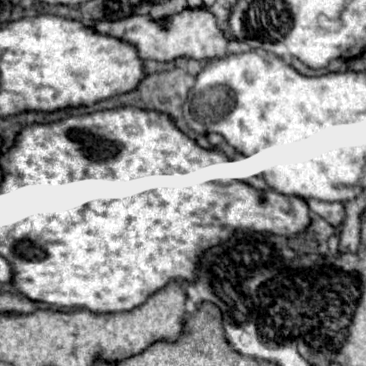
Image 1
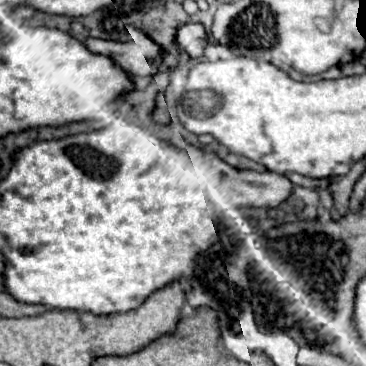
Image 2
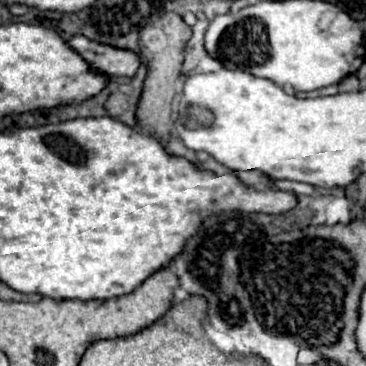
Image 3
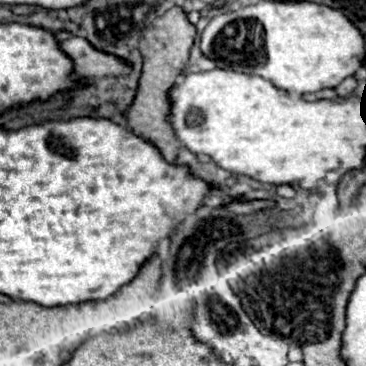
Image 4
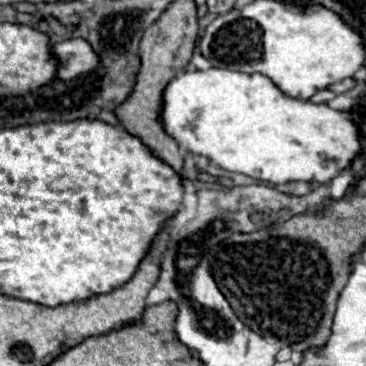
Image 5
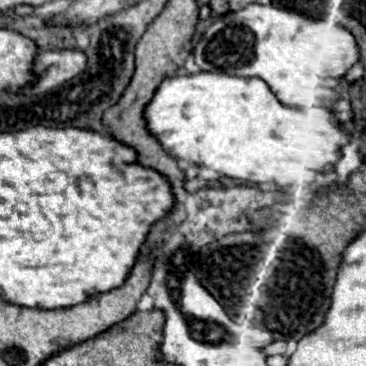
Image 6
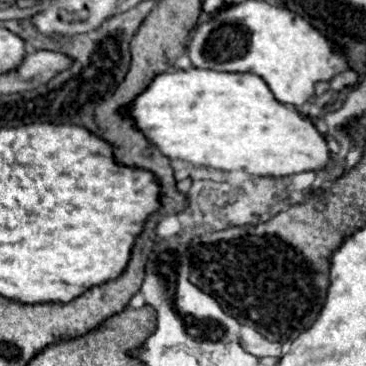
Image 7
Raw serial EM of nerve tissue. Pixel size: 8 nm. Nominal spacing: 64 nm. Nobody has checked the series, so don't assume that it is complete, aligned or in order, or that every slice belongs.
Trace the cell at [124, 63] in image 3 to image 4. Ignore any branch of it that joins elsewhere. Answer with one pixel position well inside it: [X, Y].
[89, 62]

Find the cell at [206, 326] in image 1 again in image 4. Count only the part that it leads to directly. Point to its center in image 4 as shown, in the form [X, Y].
[159, 365]

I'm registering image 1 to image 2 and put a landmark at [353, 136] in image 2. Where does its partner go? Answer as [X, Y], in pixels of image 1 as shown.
[362, 159]

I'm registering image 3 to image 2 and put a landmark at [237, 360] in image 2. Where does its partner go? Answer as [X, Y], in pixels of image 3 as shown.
[237, 347]

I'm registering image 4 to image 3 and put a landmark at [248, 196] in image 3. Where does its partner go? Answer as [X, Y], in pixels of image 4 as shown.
[237, 198]

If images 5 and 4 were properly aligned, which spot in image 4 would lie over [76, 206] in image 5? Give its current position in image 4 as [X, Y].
[72, 207]

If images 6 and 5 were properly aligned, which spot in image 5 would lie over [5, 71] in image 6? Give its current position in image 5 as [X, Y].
[6, 66]

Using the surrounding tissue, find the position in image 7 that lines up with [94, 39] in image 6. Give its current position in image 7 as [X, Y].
[95, 34]

